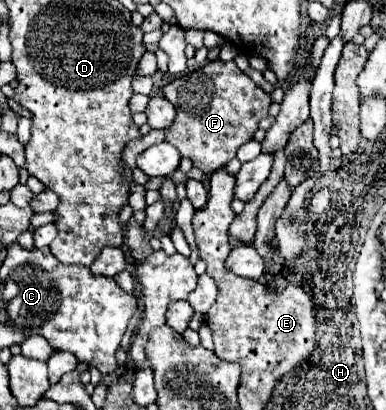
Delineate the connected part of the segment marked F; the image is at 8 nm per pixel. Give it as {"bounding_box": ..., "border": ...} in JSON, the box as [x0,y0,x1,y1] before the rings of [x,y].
{"bounding_box":[164,61,272,175],"border":[[[210,61],[202,69],[174,79],[164,87],[164,97],[170,99],[170,103],[176,107],[176,121],[166,129],[166,141],[174,145],[182,157],[190,157],[194,167],[198,167],[204,175],[212,175],[224,167],[236,157],[240,145],[254,139],[258,121],[268,115],[268,107],[272,103],[270,95],[266,95],[246,73],[242,73],[234,61]]]}

